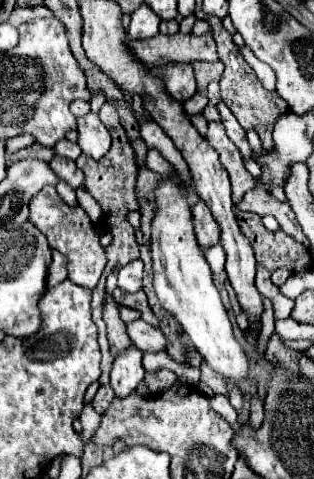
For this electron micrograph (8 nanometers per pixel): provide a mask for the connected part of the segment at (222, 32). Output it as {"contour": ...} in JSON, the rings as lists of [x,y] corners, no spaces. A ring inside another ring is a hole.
{"contour":[[[204,16],[204,20],[210,22],[210,28],[212,28],[212,36],[218,44],[218,56],[220,60],[224,62],[224,74],[222,74],[222,80],[220,80],[220,96],[222,100],[228,104],[228,108],[232,110],[232,114],[236,116],[236,120],[240,122],[240,126],[244,130],[256,130],[262,138],[262,144],[266,150],[272,150],[272,128],[276,124],[276,120],[288,112],[288,106],[284,104],[284,98],[278,94],[278,92],[268,92],[260,80],[256,78],[254,70],[244,62],[244,58],[240,56],[238,52],[238,46],[232,42],[232,34],[222,26],[222,20],[216,18],[216,16]],[[278,98],[278,102],[276,102]]]}

